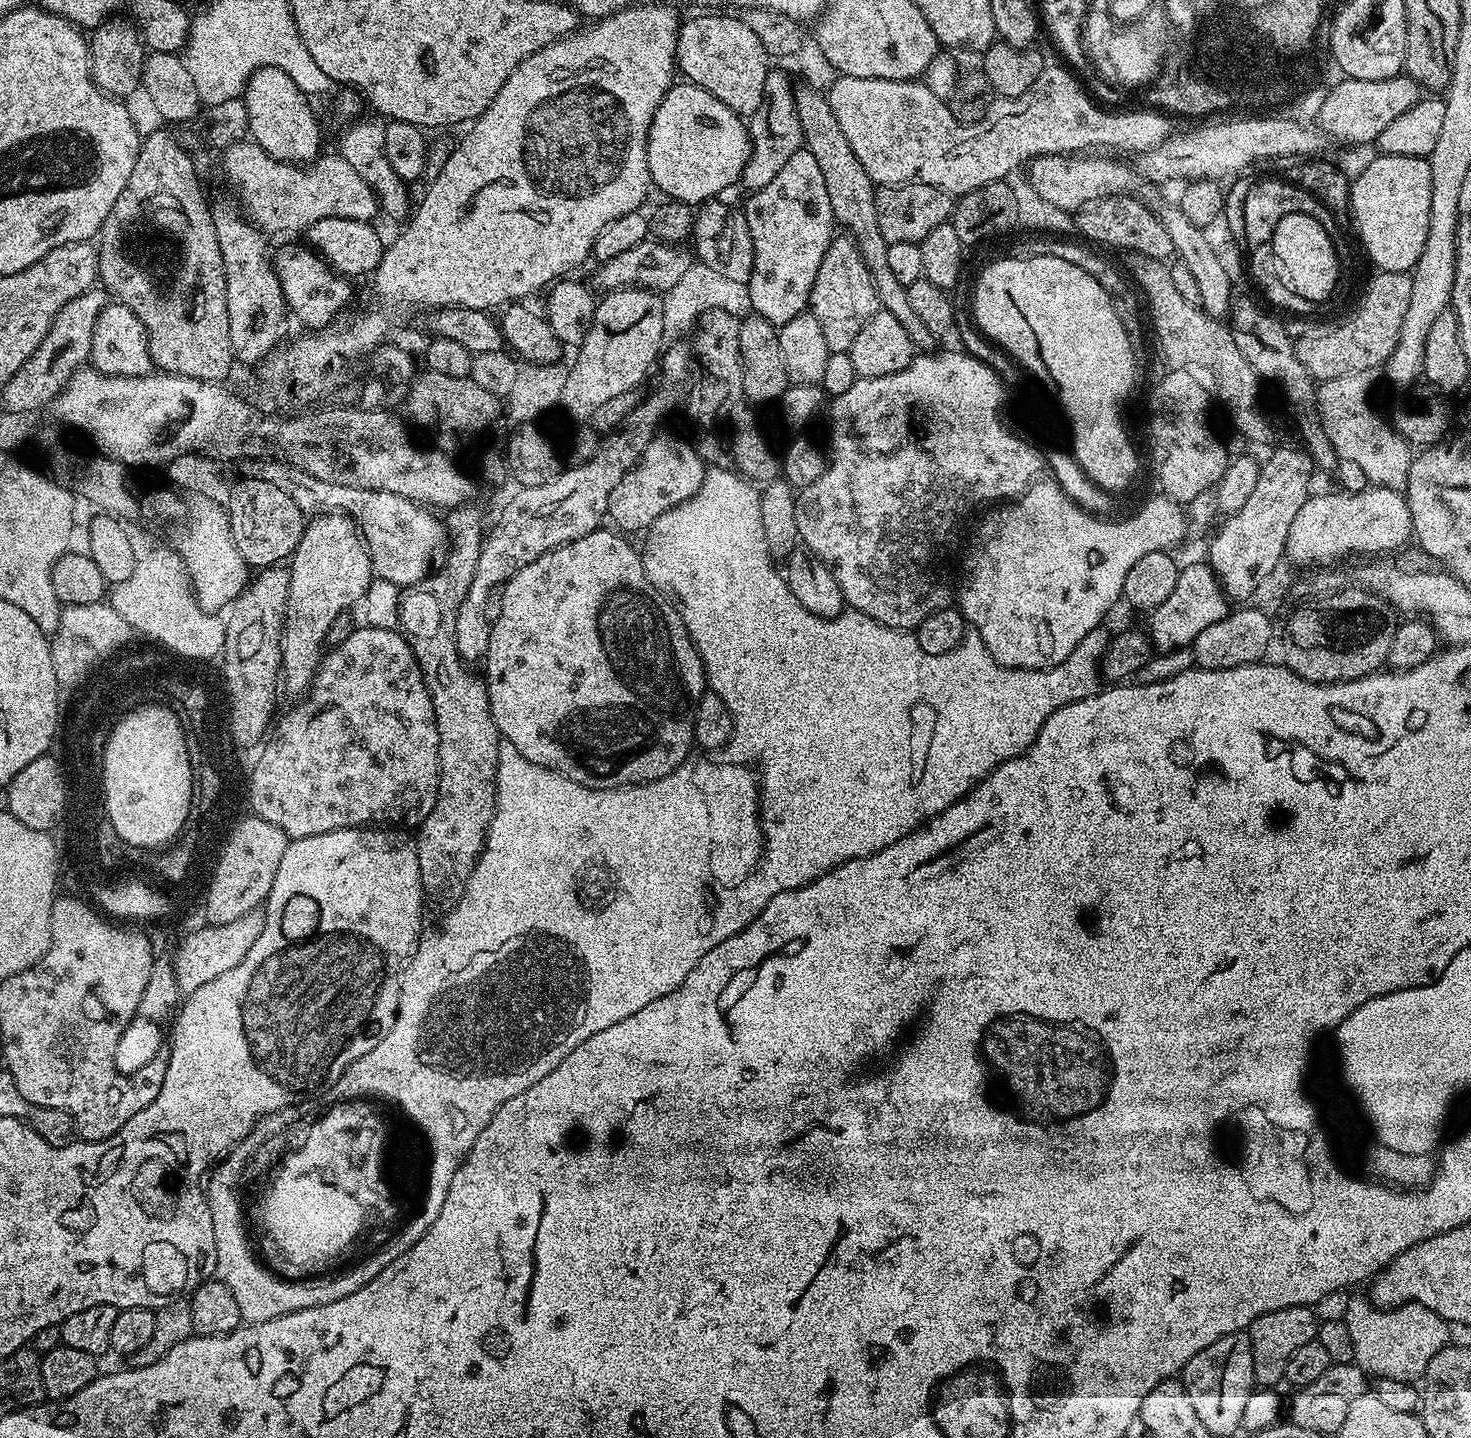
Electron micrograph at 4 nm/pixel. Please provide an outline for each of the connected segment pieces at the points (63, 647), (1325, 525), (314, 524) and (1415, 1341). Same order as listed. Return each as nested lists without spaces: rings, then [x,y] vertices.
[[[111,603],[69,604],[61,607],[58,626],[51,633],[54,674],[61,686],[76,684],[88,676],[95,664],[100,664],[111,652],[116,652],[124,643],[133,639],[132,627],[112,608]]]
[[[1369,486],[1363,492],[1335,490],[1325,496],[1309,495],[1307,502],[1298,510],[1294,522],[1290,522],[1290,534],[1286,538],[1284,551],[1287,559],[1296,564],[1312,564],[1315,560],[1336,560],[1351,552],[1392,552],[1413,539],[1412,518],[1407,499],[1394,489]]]
[[[326,511],[323,515],[313,515],[304,525],[304,533],[295,552],[290,557],[288,568],[290,590],[288,605],[284,607],[284,633],[280,639],[280,667],[282,688],[290,695],[300,698],[312,687],[316,669],[326,652],[327,631],[334,624],[334,618],[363,601],[370,582],[374,579],[371,556],[365,548],[364,537],[357,528],[356,521],[339,511]]]
[[[1367,1295],[1356,1296],[1345,1306],[1342,1319],[1354,1341],[1354,1363],[1372,1378],[1419,1381],[1430,1358],[1450,1344],[1448,1321],[1421,1304],[1377,1308]]]

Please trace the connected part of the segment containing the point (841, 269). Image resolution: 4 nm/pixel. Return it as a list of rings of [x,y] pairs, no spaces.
[[[840,234],[829,243],[810,290],[807,307],[822,325],[822,335],[826,338],[829,352],[848,352],[850,346],[854,346],[858,330],[870,322],[874,313],[881,311],[872,275],[870,270],[866,270],[866,262],[862,262],[862,254],[851,236]]]

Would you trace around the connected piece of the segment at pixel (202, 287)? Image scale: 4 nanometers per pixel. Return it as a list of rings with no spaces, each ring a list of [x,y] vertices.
[[[152,132],[143,137],[140,153],[134,162],[134,170],[130,170],[130,182],[126,182],[126,190],[118,194],[118,202],[114,202],[114,210],[106,214],[106,222],[98,233],[98,280],[101,285],[119,303],[130,306],[134,314],[142,322],[148,335],[148,349],[152,355],[152,363],[159,371],[171,372],[173,376],[198,378],[199,380],[223,381],[224,375],[234,365],[232,347],[230,346],[230,322],[226,314],[226,274],[222,270],[222,250],[218,250],[218,234],[212,221],[210,200],[204,197],[200,189],[200,176],[196,173],[196,164],[193,157],[182,147],[179,139],[168,132]]]

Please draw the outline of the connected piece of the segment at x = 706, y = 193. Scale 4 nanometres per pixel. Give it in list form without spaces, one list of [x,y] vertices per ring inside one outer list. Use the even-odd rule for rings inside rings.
[[[687,82],[673,83],[672,88],[662,98],[662,102],[658,106],[658,110],[654,110],[654,118],[650,122],[650,134],[648,135],[648,165],[650,166],[650,178],[655,187],[660,187],[665,192],[668,200],[679,200],[682,204],[690,204],[699,206],[713,198],[719,197],[720,192],[727,190],[731,184],[734,186],[740,184],[740,176],[744,173],[746,162],[752,153],[752,140],[748,136],[748,125],[734,110],[730,110],[730,106],[726,106],[726,102],[718,102],[718,98],[714,98],[714,94],[710,94],[706,90],[702,90],[696,84]]]

